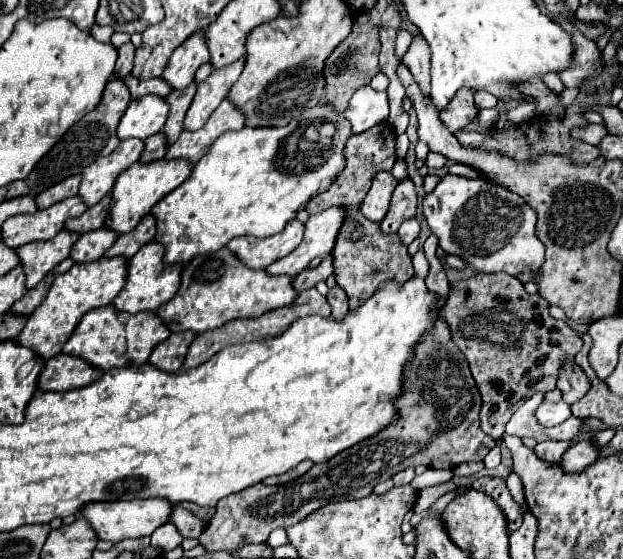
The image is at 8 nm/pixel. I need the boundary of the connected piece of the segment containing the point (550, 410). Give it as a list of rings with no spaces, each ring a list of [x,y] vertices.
[[[543,402],[539,404],[539,408],[535,410],[535,418],[541,426],[557,426],[561,422],[565,422],[571,416],[571,406],[561,402]]]

